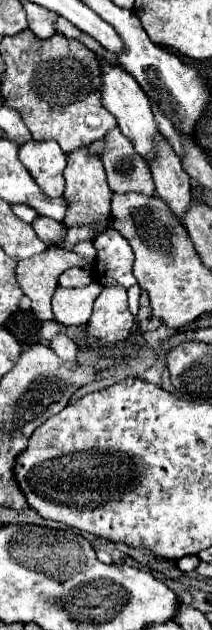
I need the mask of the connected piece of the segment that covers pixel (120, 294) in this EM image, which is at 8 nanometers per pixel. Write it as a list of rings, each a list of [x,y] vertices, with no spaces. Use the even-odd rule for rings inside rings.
[[[108,286],[102,288],[100,296],[94,302],[92,318],[86,326],[88,336],[94,334],[104,344],[116,344],[124,340],[124,332],[130,332],[134,316],[128,310],[126,288]]]

